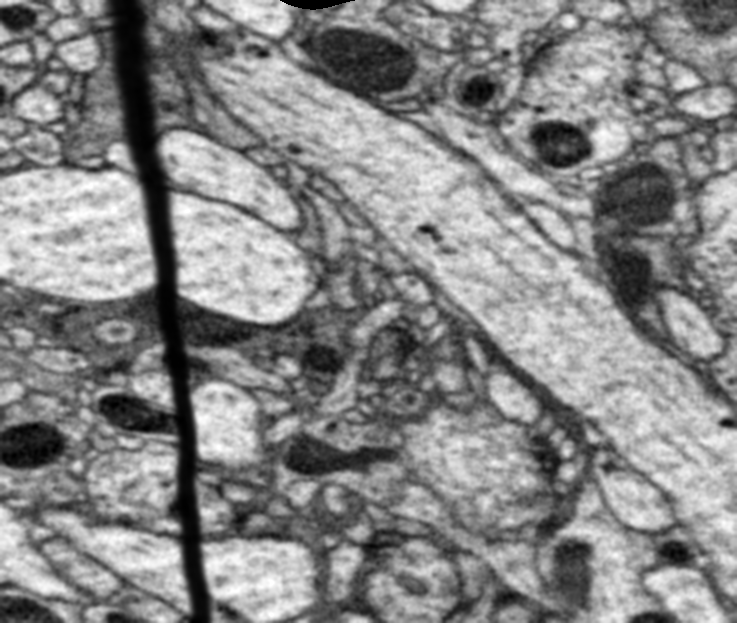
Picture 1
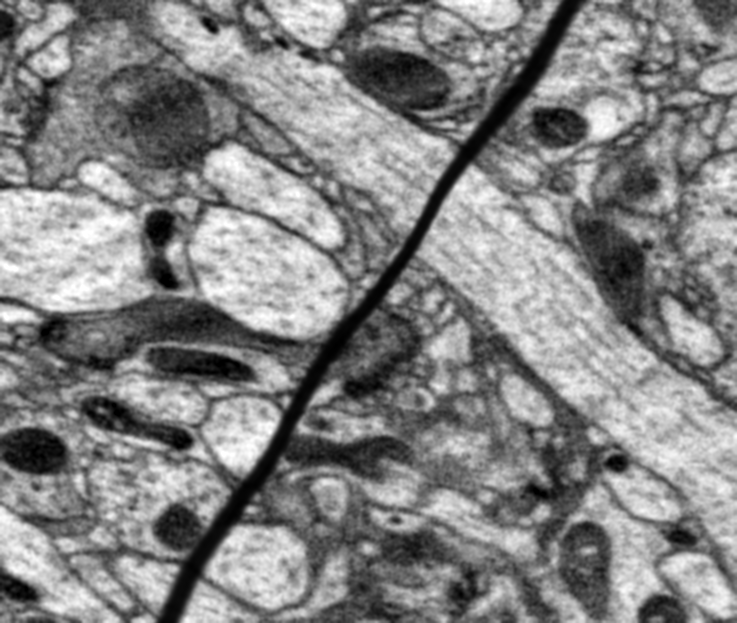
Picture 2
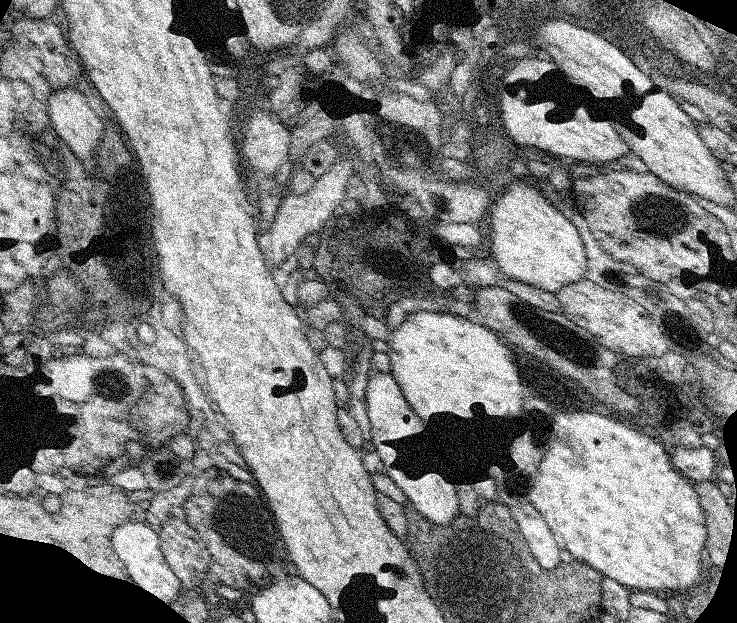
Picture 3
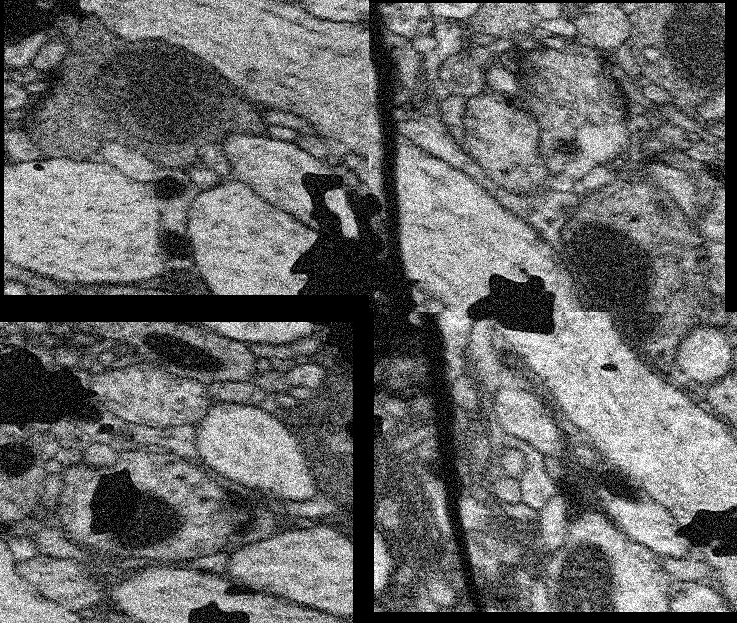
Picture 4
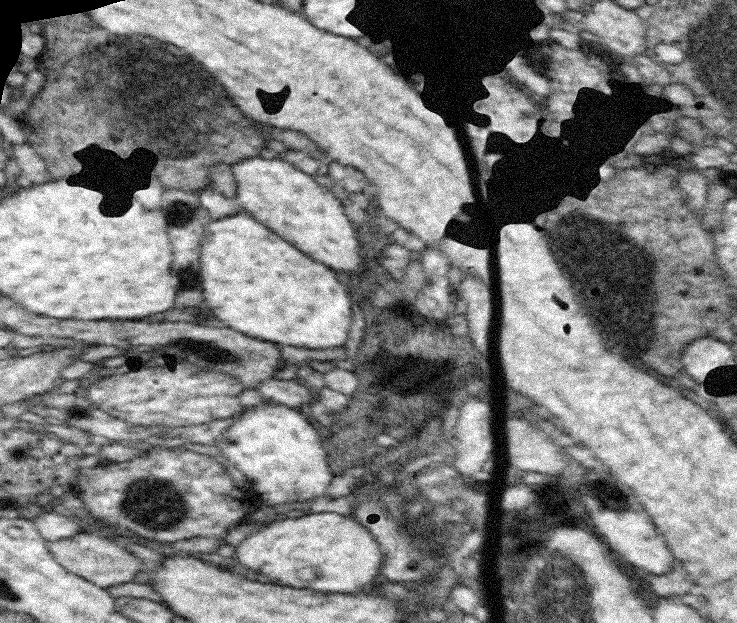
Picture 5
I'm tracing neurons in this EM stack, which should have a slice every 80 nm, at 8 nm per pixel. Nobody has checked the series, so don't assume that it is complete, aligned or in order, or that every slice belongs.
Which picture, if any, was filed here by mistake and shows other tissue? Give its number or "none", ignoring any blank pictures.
none

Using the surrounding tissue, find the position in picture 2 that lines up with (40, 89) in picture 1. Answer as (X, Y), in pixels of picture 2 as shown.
(11, 97)

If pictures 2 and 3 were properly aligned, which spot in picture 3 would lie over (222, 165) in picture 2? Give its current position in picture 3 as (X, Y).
(444, 511)

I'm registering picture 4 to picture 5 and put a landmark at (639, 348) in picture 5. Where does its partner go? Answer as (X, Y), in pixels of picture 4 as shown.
(642, 346)

